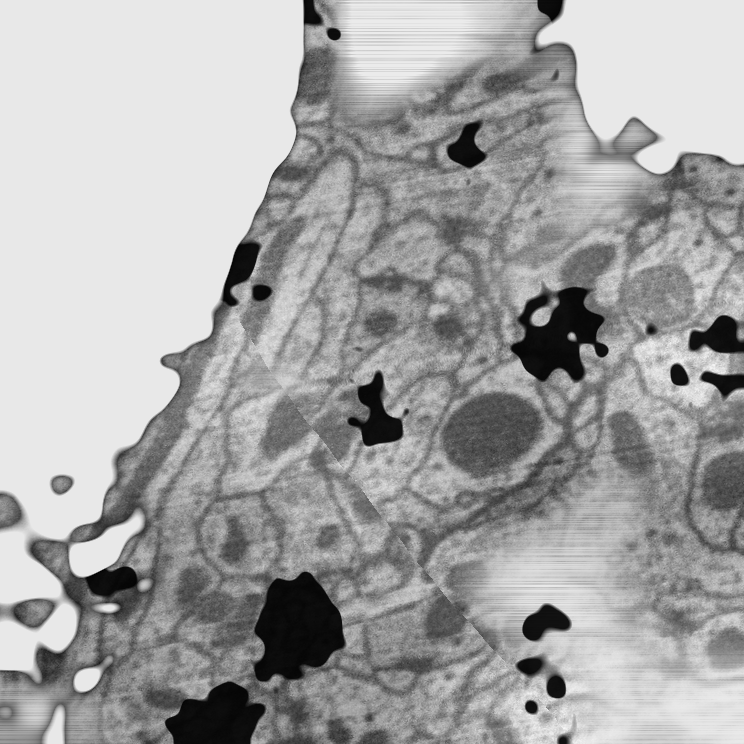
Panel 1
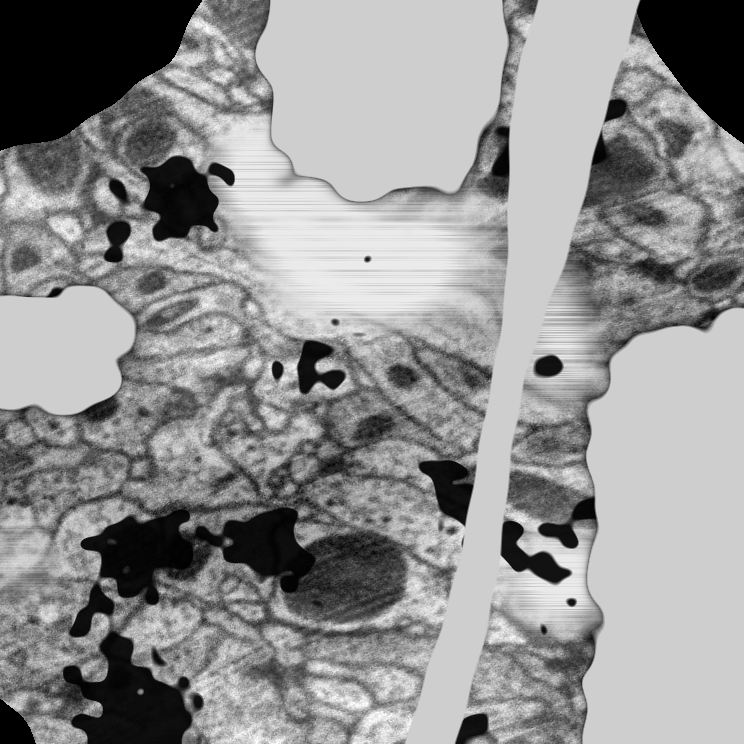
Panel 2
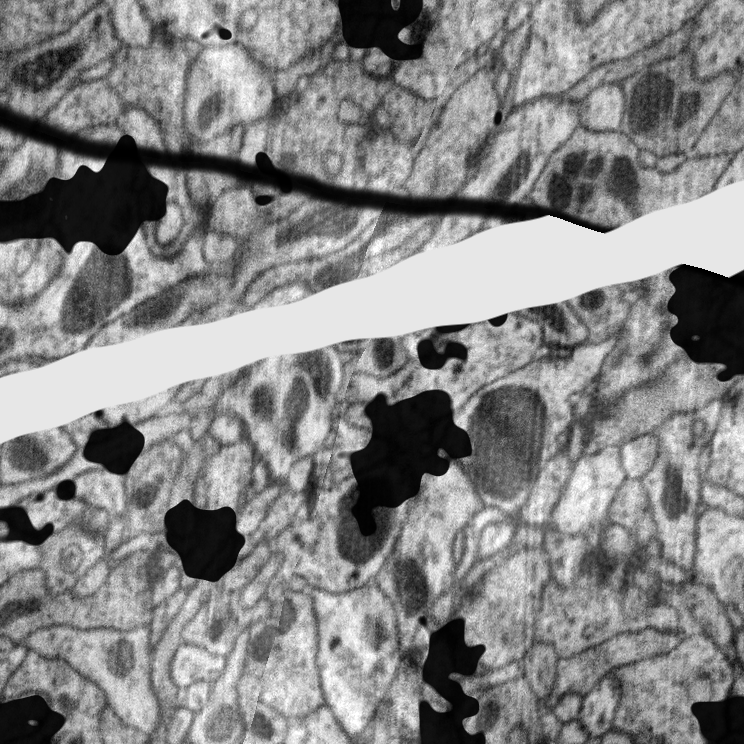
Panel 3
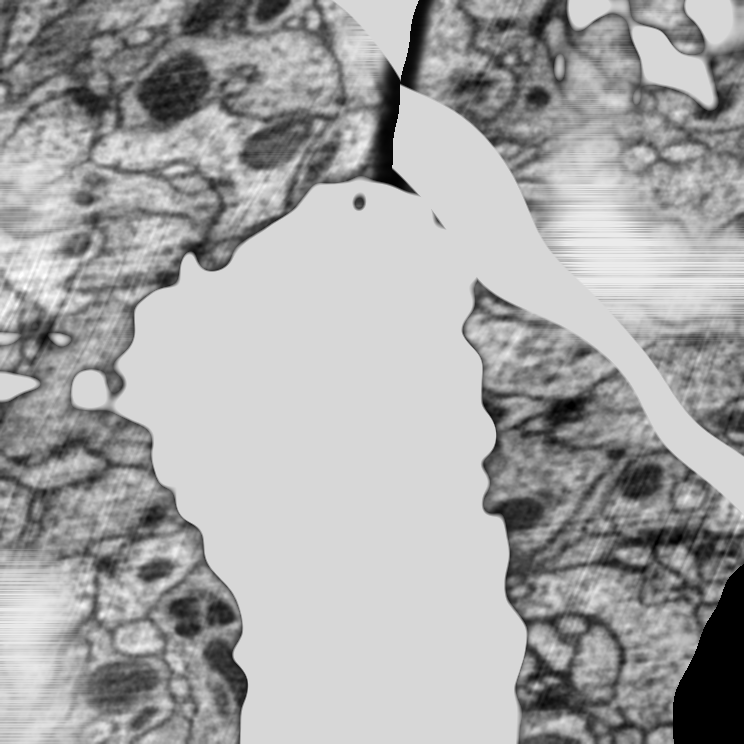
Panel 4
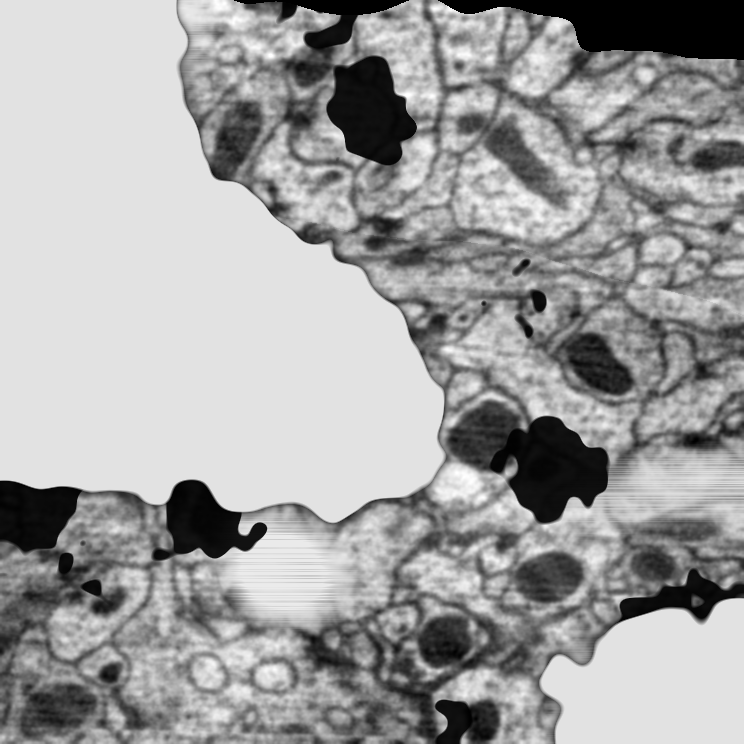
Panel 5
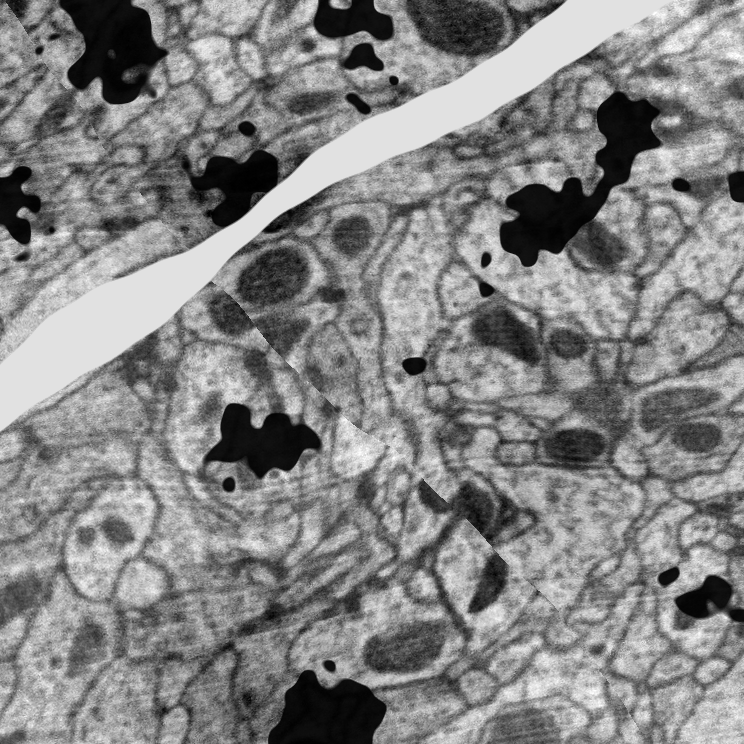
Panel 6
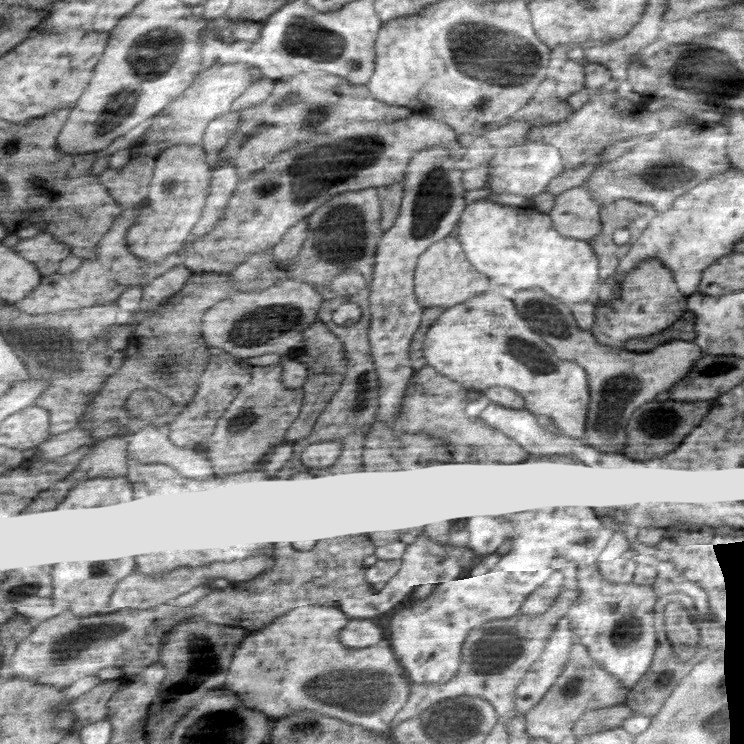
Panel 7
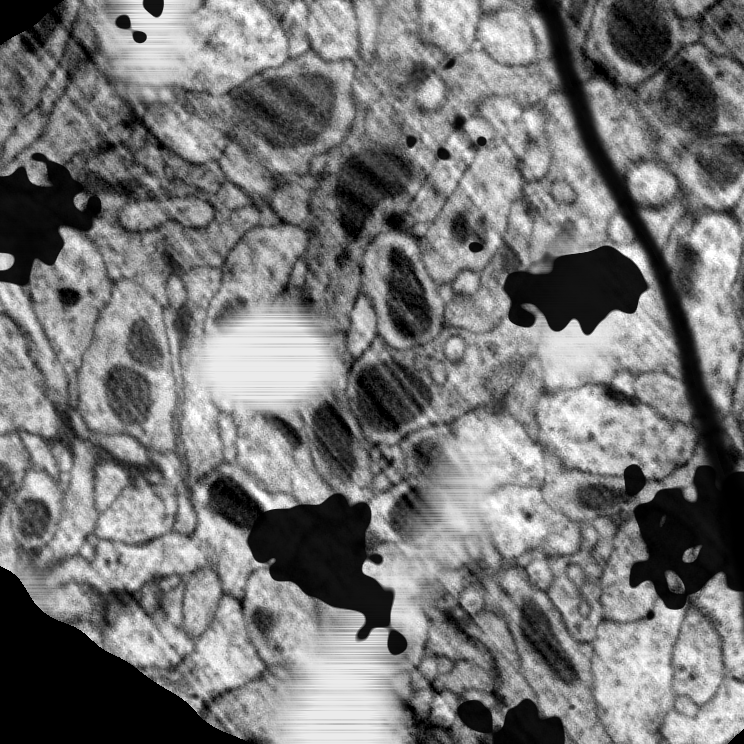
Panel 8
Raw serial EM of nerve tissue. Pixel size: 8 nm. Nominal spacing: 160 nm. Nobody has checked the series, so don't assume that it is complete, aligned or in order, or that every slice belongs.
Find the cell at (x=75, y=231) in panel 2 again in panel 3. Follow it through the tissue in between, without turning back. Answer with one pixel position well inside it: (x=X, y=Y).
(x=10, y=551)

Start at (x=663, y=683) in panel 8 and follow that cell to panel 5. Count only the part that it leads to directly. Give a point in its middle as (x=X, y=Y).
(x=691, y=407)

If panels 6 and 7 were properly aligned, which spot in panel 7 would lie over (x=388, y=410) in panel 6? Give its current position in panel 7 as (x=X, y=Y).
(x=366, y=385)

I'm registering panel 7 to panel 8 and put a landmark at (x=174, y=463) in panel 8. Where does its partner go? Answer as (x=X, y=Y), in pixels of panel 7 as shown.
(x=243, y=27)

